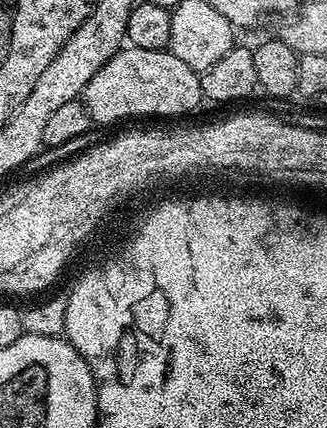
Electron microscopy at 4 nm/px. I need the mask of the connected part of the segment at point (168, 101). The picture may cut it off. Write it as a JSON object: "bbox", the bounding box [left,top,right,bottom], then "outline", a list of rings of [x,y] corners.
{"bbox":[80,45,203,124],"outline":[[[126,45],[88,81],[80,99],[95,124],[118,123],[141,115],[186,115],[203,102],[202,80],[199,72],[184,65],[169,49],[153,51]]]}

